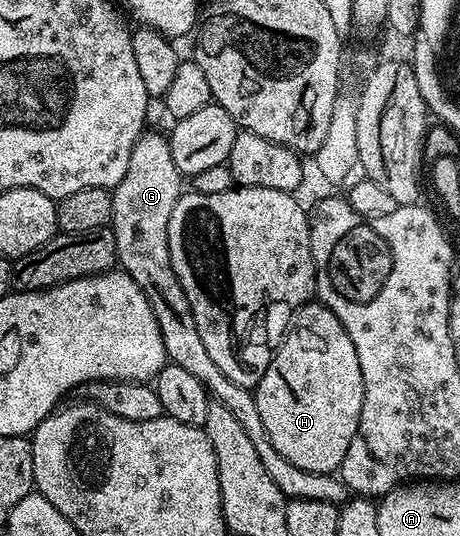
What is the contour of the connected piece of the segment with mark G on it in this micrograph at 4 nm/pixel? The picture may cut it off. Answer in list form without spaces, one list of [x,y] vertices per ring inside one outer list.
[[[152,131],[142,133],[141,138],[135,143],[135,147],[131,147],[127,175],[123,175],[123,179],[118,183],[116,189],[112,190],[111,228],[117,244],[117,265],[127,275],[131,275],[131,279],[135,279],[135,283],[139,283],[143,295],[147,295],[147,303],[151,303],[151,311],[155,315],[155,321],[159,323],[159,335],[163,335],[166,358],[172,364],[191,371],[191,375],[195,375],[195,379],[199,379],[199,383],[203,383],[210,398],[223,403],[223,407],[227,407],[227,411],[231,411],[231,415],[235,415],[235,419],[239,419],[243,432],[251,438],[255,451],[259,451],[259,459],[263,459],[263,467],[267,470],[267,475],[271,475],[275,487],[279,487],[279,491],[283,491],[283,495],[287,499],[329,501],[335,506],[340,506],[347,497],[345,482],[341,480],[340,476],[333,473],[303,471],[303,467],[295,467],[295,463],[287,463],[287,459],[283,459],[283,455],[279,455],[279,451],[275,451],[275,447],[271,447],[271,439],[267,439],[267,431],[264,429],[263,419],[259,415],[254,390],[239,387],[239,383],[231,383],[231,379],[227,379],[227,375],[223,375],[223,371],[219,371],[219,367],[215,367],[211,355],[207,355],[207,347],[203,347],[203,339],[199,339],[199,327],[195,327],[195,315],[191,315],[191,303],[187,303],[187,295],[183,295],[183,287],[179,283],[179,279],[175,275],[175,267],[171,263],[169,236],[167,235],[167,227],[171,223],[171,211],[175,211],[175,203],[181,198],[183,192],[181,181],[183,182],[183,174],[179,171],[179,167],[175,167],[175,159],[171,159],[168,136],[161,134],[160,137],[159,134],[152,133]]]

